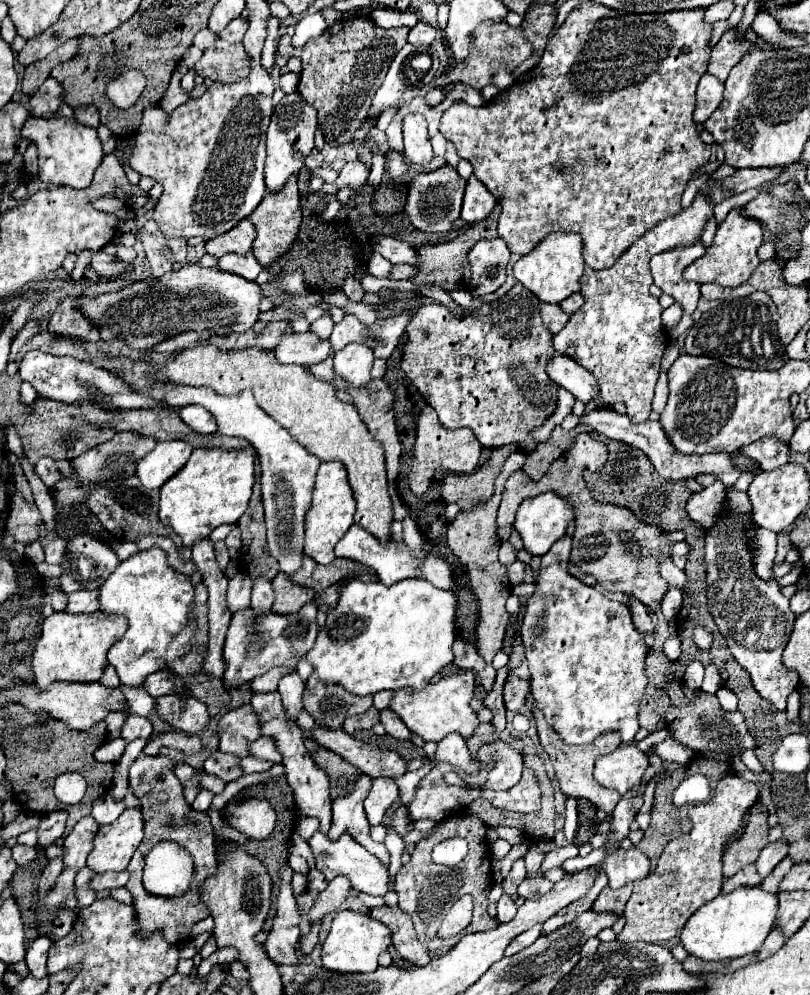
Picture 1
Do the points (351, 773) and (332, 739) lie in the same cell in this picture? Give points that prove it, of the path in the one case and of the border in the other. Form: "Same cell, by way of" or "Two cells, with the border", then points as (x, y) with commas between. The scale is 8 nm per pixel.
Two cells, with the border (307, 737), (315, 740), (320, 746), (331, 750), (334, 754), (338, 754), (346, 762), (355, 766), (361, 773)

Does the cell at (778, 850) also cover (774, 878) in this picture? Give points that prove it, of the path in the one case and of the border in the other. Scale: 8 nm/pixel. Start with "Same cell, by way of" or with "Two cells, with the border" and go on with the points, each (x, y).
Two cells, with the border (763, 879), (787, 857)

